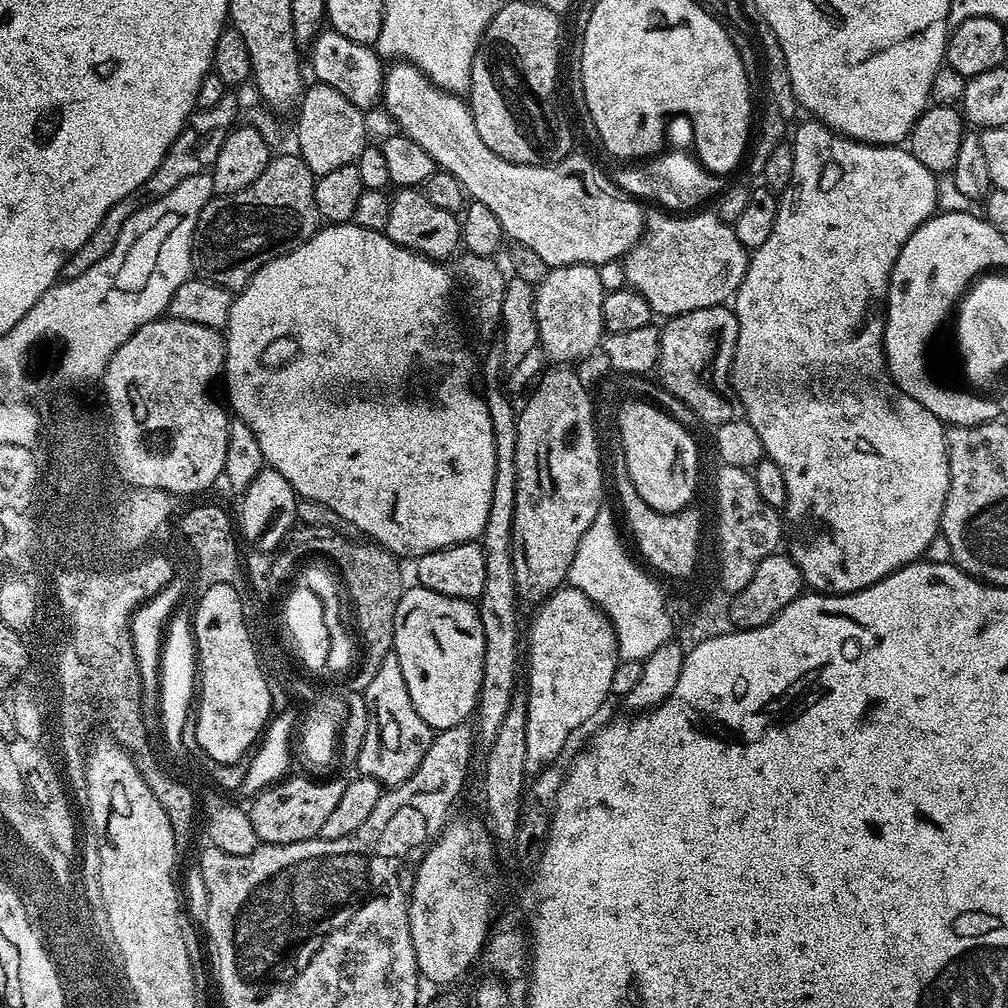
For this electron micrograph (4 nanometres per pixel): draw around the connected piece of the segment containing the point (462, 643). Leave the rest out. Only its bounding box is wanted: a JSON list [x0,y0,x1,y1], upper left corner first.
[392,586,484,730]

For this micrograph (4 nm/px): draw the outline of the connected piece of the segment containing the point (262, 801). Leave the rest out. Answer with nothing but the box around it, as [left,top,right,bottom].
[250,776,345,844]

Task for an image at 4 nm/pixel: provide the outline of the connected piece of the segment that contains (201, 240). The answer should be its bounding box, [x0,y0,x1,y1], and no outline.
[192,154,322,290]

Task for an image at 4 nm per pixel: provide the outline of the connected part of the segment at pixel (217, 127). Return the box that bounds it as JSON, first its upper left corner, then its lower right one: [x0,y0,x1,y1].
[63,94,237,279]

